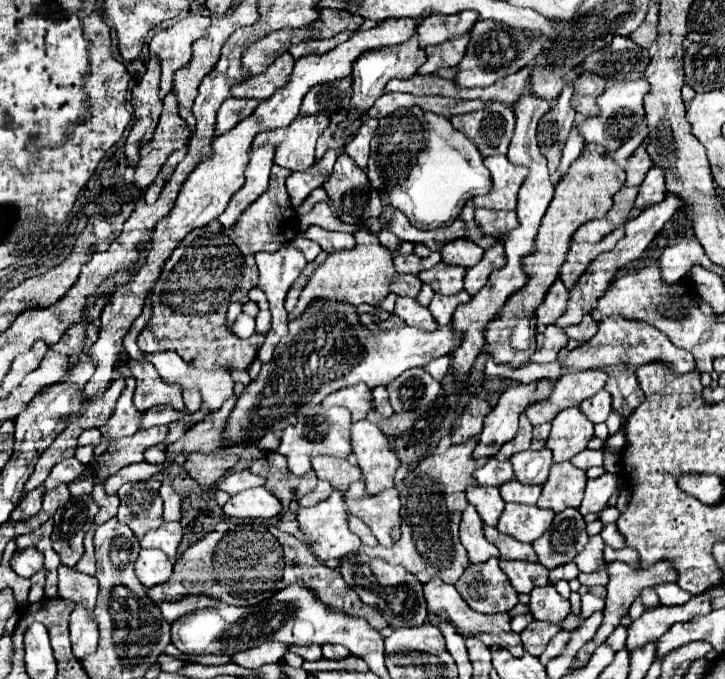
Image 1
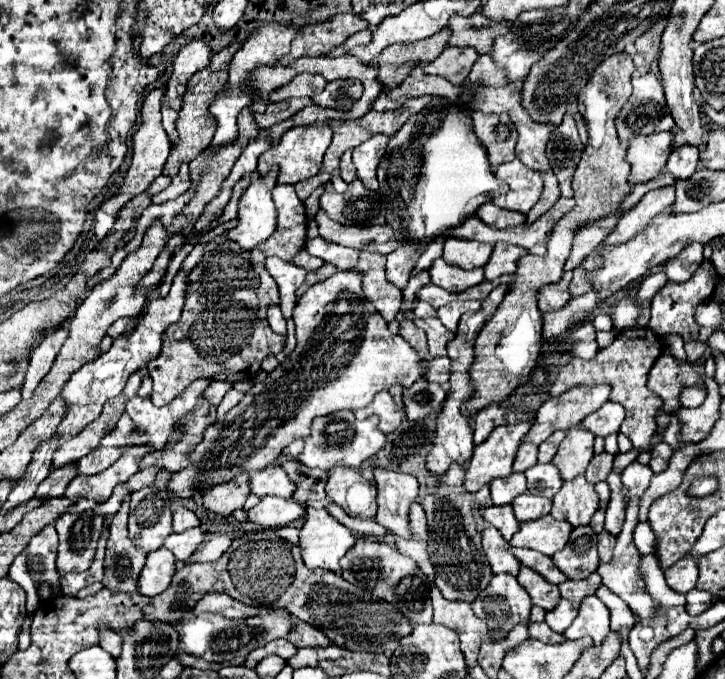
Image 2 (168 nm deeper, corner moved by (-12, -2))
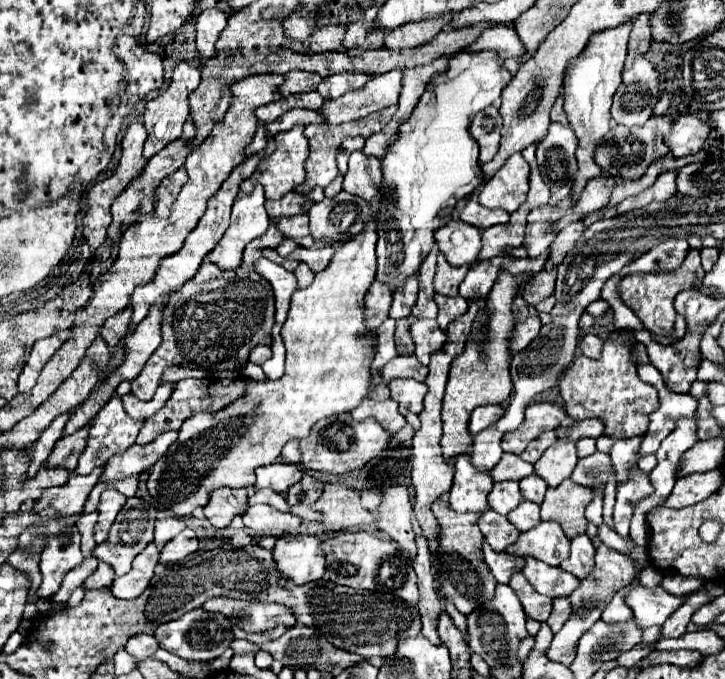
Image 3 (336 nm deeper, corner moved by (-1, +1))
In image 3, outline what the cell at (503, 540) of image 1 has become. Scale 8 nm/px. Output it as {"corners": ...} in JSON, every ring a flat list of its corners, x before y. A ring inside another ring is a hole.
{"corners":[[527,557,525,561,527,565,523,569,523,575,541,595,547,595,551,599,569,597,579,587,579,579,573,577,571,573,565,573,559,567,545,565,543,561,537,561,533,557]]}

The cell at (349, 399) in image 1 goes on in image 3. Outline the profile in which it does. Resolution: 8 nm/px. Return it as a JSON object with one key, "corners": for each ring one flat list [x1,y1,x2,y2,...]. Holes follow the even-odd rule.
{"corners":[[373,399,361,401,361,405,351,411,351,415,357,421,375,417,381,423,381,427,391,431,391,433,397,433,405,427,405,417,397,411,397,401,393,401,393,399,387,399,387,401,373,401]]}

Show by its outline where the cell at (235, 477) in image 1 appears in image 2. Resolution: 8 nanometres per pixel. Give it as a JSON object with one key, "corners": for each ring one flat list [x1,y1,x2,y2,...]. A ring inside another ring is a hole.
{"corners":[[268,466,258,472,250,472,250,492,256,496,276,494,280,498,290,498,296,486,290,482,280,466]]}

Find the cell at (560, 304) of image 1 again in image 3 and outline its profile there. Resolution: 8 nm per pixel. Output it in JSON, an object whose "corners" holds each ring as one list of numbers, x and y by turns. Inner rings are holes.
{"corners":[[557,269,539,271,537,275,533,275,533,279,529,279,529,281,525,283,521,297,523,297,529,305,537,305,537,303,543,301,545,297,553,295,555,277,557,277]]}

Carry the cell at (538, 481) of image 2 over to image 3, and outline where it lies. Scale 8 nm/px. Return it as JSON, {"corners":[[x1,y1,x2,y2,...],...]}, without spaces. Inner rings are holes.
{"corners":[[535,473,521,481,521,495,527,501,533,501,533,503,541,505,543,497,545,497,545,491,547,491,547,483,539,475,535,475]]}

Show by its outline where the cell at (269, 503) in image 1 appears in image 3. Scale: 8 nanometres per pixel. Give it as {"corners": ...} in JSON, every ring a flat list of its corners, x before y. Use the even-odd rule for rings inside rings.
{"corners":[[251,505,243,517,247,529,255,531,257,535,291,535,299,529,301,521,295,515,275,511,269,505]]}

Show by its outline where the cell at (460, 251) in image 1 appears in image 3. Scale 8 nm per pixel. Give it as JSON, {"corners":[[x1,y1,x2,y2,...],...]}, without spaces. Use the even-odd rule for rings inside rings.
{"corners":[[451,221,445,227,437,229,435,241,439,245,439,251,453,267,475,263,481,251,479,229,463,221]]}

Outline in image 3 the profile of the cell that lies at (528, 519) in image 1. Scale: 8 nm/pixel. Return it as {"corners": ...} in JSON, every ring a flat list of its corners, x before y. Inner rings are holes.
{"corners":[[541,521,531,531,521,533,517,543,513,543,507,551,519,557,533,557,547,565,559,567,561,561,569,557,569,539,565,537,561,525,553,521]]}

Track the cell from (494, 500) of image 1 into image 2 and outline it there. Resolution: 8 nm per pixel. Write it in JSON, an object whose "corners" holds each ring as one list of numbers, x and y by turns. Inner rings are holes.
{"corners":[[506,504,506,506,488,506,488,508,482,508,480,514,482,514,482,518,484,518,486,522,490,522,494,528,498,528,500,534,504,536,504,540,508,540,508,542,510,542,510,538,518,532,518,528,520,528,520,522,516,520,510,504]]}

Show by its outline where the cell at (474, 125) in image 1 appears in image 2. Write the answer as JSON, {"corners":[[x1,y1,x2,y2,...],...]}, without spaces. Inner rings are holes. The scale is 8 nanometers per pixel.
{"corners":[[470,112,472,126,478,140,486,146,492,166,500,166,508,160,514,160,514,144,518,138,516,126,508,114,482,114]]}

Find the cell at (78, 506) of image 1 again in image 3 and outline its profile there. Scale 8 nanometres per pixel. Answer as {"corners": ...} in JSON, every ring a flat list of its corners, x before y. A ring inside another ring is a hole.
{"corners":[[71,527,69,533,53,537,49,547,41,553,43,583,37,589,39,599,51,599,59,591,63,577,83,561,79,541,81,535,75,527]]}

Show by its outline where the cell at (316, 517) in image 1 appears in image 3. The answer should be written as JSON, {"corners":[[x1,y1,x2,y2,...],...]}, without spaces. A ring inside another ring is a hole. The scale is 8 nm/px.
{"corners":[[285,535,275,541,273,561,277,571,293,581,295,585,305,585,317,581,325,573,325,557,321,555,321,541,317,537]]}

